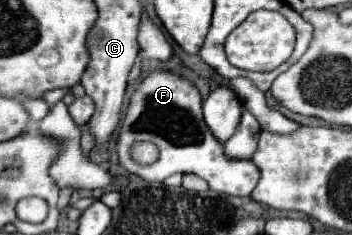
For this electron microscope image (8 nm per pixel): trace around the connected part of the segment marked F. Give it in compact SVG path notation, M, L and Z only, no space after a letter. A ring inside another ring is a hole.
M154 69L150 71L134 89L126 115L120 125L118 135L118 159L120 165L144 181L156 181L174 175L174 173L194 173L202 177L212 191L246 197L252 193L260 179L260 169L256 169L252 159L230 159L224 153L222 143L212 137L208 125L204 125L202 115L202 97L198 87L184 79L178 73ZM134 141L152 141L160 147L160 159L152 165L138 165L130 157L130 145Z

